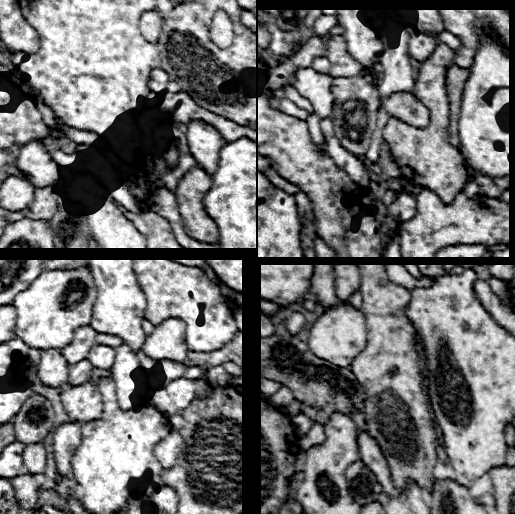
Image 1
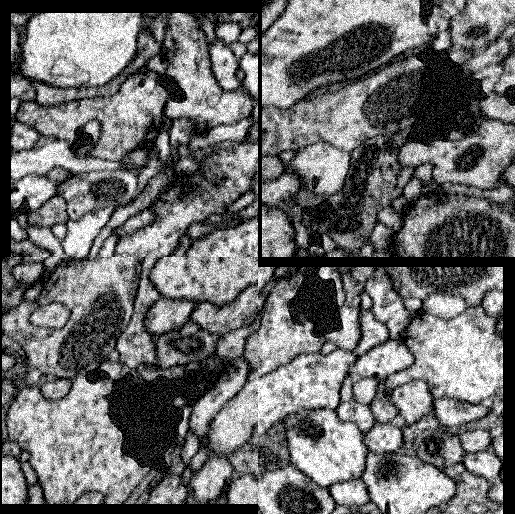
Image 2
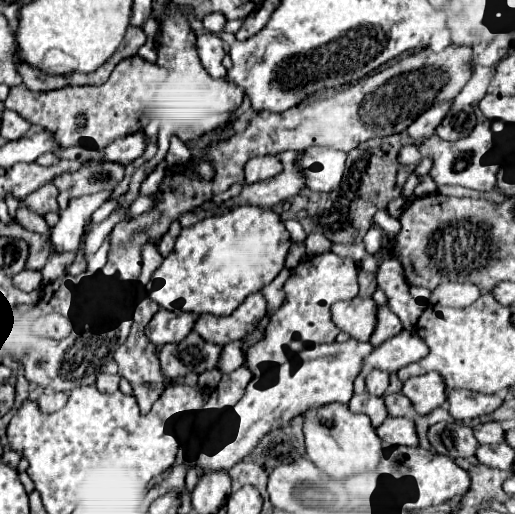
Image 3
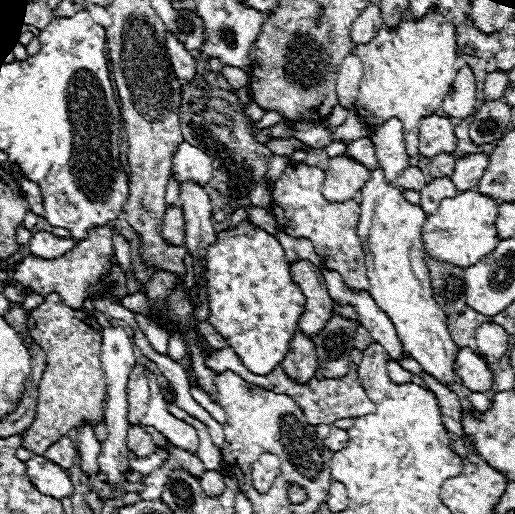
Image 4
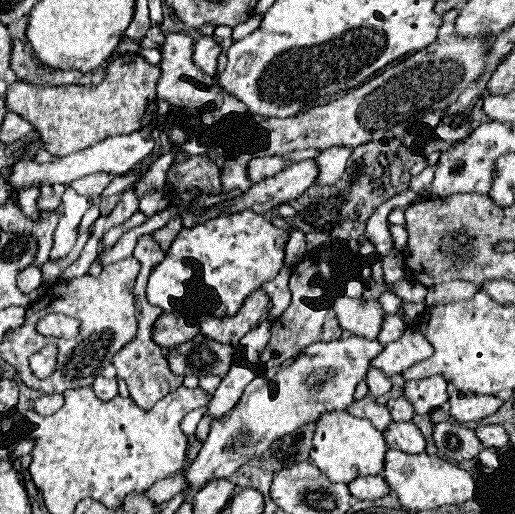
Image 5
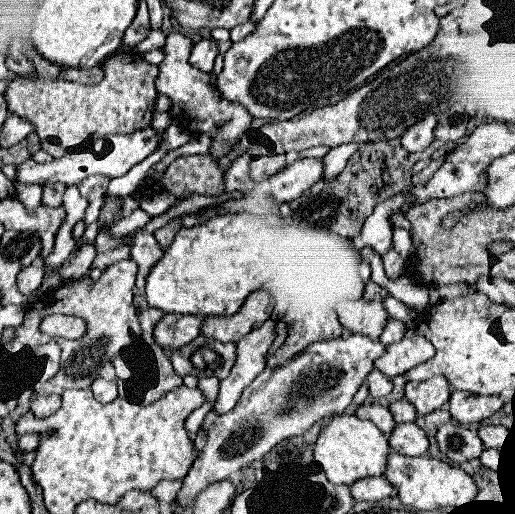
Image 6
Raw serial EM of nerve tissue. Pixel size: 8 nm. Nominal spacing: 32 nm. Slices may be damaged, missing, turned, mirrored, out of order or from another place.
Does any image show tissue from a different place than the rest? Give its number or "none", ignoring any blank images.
none

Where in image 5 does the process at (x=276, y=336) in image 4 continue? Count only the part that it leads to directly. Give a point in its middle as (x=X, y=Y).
(x=211, y=271)

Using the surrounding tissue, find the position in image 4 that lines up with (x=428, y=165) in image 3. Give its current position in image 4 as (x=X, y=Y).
(x=219, y=67)

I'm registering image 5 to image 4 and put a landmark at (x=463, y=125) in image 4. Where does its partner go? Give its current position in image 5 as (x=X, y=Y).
(x=443, y=416)

